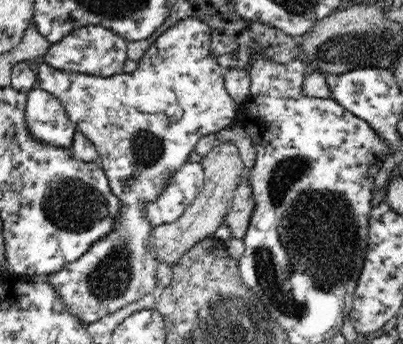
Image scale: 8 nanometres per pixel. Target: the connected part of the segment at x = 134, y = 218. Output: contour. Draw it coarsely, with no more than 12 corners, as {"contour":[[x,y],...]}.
{"contour":[[194,17],[135,71],[42,59],[39,88],[122,201],[45,276],[84,325],[153,292],[145,204],[239,104]]}

